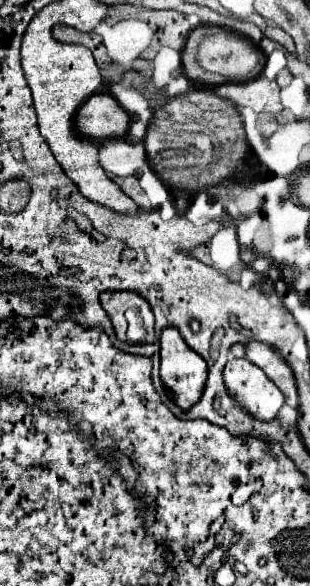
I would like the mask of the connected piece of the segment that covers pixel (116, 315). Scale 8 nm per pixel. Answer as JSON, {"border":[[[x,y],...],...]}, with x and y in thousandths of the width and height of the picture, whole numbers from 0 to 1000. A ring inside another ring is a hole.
{"border":[[[329,498],[323,502],[323,519],[342,529],[348,543],[368,553],[374,573],[400,573],[400,532],[413,526],[445,526],[458,543],[465,543],[465,556],[477,563],[477,584],[497,580],[497,536],[484,529],[484,519],[439,498]]]}

